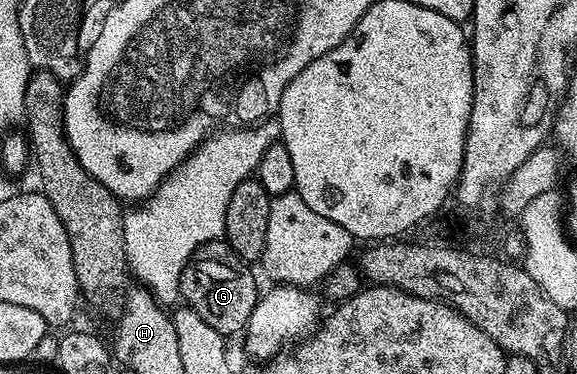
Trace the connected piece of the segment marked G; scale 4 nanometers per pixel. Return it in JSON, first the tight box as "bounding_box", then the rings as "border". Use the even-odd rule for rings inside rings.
{"bounding_box":[178,240,260,336],"border":[[[225,240],[199,246],[180,276],[178,292],[181,301],[191,306],[204,324],[212,324],[212,328],[223,336],[241,335],[260,297],[258,282],[250,270],[253,269],[236,256],[236,252],[232,252]]]}

